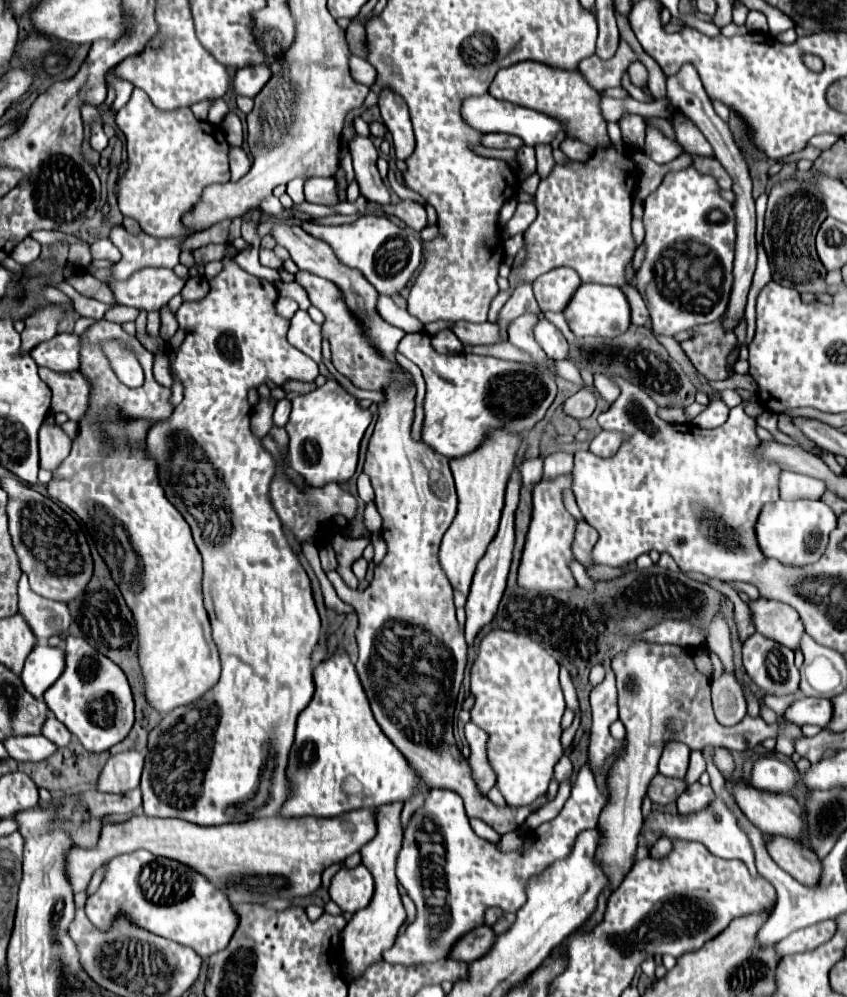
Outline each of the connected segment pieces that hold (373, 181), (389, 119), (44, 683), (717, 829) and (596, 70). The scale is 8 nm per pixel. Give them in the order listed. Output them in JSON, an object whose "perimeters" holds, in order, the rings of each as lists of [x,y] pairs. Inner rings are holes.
{"perimeters":[[[[356,135],[350,145],[350,153],[352,153],[352,161],[354,161],[356,181],[360,185],[360,195],[366,197],[366,201],[372,201],[378,205],[390,205],[392,203],[390,189],[378,175],[378,169],[376,169],[378,151],[372,145],[372,141]]],[[[382,89],[378,107],[382,113],[384,125],[394,137],[396,157],[398,159],[410,157],[414,151],[414,133],[412,133],[412,123],[410,123],[410,115],[404,99],[390,89]]],[[[34,645],[34,651],[26,657],[26,663],[22,667],[22,683],[28,693],[42,699],[44,691],[54,685],[54,679],[62,675],[64,669],[64,651],[60,647],[50,645]]],[[[716,799],[710,803],[710,807],[706,807],[704,811],[698,813],[690,813],[690,815],[668,815],[668,813],[652,813],[648,817],[648,821],[644,823],[646,829],[656,831],[660,837],[668,837],[668,839],[686,839],[686,841],[700,841],[708,847],[708,851],[716,857],[722,859],[740,859],[746,863],[746,867],[750,869],[752,877],[758,877],[756,865],[754,865],[754,851],[752,845],[748,843],[746,833],[738,827],[734,813],[724,805],[722,799]]],[[[626,41],[620,43],[618,53],[614,55],[614,59],[610,61],[600,61],[597,55],[592,55],[588,59],[584,59],[578,65],[578,71],[582,73],[582,77],[590,83],[592,89],[596,89],[598,93],[608,89],[608,87],[620,87],[620,77],[622,73],[628,69],[628,65],[632,61],[636,61],[638,57],[634,55],[634,51],[628,47]]]]}

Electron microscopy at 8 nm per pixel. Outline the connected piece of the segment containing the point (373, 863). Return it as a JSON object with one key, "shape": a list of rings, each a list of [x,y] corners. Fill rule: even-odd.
{"shape":[[[396,801],[396,803],[388,803],[388,805],[382,805],[376,809],[378,833],[360,851],[362,865],[366,865],[374,877],[374,895],[372,895],[372,901],[368,903],[368,907],[354,913],[342,931],[342,947],[344,947],[344,955],[348,961],[348,973],[350,973],[348,981],[358,977],[368,965],[382,961],[382,951],[386,951],[394,945],[396,933],[406,919],[406,911],[402,907],[402,899],[398,893],[398,879],[394,873],[396,855],[398,855],[400,843],[402,843],[402,823],[400,823],[402,805],[404,805],[402,801]]]}

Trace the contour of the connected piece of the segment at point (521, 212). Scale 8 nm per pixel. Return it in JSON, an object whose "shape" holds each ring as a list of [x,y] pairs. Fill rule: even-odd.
{"shape":[[[518,203],[518,207],[516,207],[516,211],[514,211],[514,215],[508,221],[504,231],[510,237],[516,235],[516,233],[524,233],[534,219],[536,219],[536,207],[534,207],[534,203]]]}

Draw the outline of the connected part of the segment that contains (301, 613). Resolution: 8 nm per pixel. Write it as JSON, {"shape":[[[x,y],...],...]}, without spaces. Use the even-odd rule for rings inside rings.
{"shape":[[[228,243],[228,255],[222,259],[222,271],[208,279],[208,295],[194,303],[182,303],[178,309],[178,327],[186,331],[186,339],[176,353],[172,369],[184,385],[184,399],[166,421],[148,431],[148,451],[158,463],[160,485],[164,487],[168,501],[174,499],[174,491],[170,491],[170,471],[166,471],[166,459],[174,459],[174,435],[186,435],[186,439],[194,439],[194,443],[198,443],[204,451],[204,459],[210,461],[210,471],[218,471],[218,475],[222,475],[222,485],[226,489],[226,495],[222,495],[226,515],[222,515],[222,519],[214,519],[214,527],[198,527],[190,511],[180,511],[186,515],[186,523],[190,525],[194,543],[202,555],[204,607],[210,617],[212,639],[220,655],[222,673],[218,683],[202,695],[202,699],[174,709],[150,731],[148,755],[142,773],[142,799],[146,815],[180,817],[196,825],[222,825],[246,821],[250,817],[274,817],[282,809],[282,803],[290,797],[290,781],[286,775],[288,755],[294,743],[296,717],[306,709],[314,695],[310,653],[320,637],[320,617],[312,599],[310,579],[298,557],[292,553],[282,531],[282,523],[270,505],[268,489],[276,463],[262,447],[260,439],[250,431],[248,403],[248,389],[266,383],[266,379],[274,385],[284,385],[288,379],[296,379],[296,383],[288,381],[282,389],[296,393],[314,391],[316,385],[306,381],[314,381],[318,377],[318,365],[288,343],[286,333],[290,329],[290,321],[282,319],[274,311],[274,303],[279,296],[274,283],[240,269],[234,263],[236,255],[236,247]],[[170,761],[174,765],[172,781]]]}

